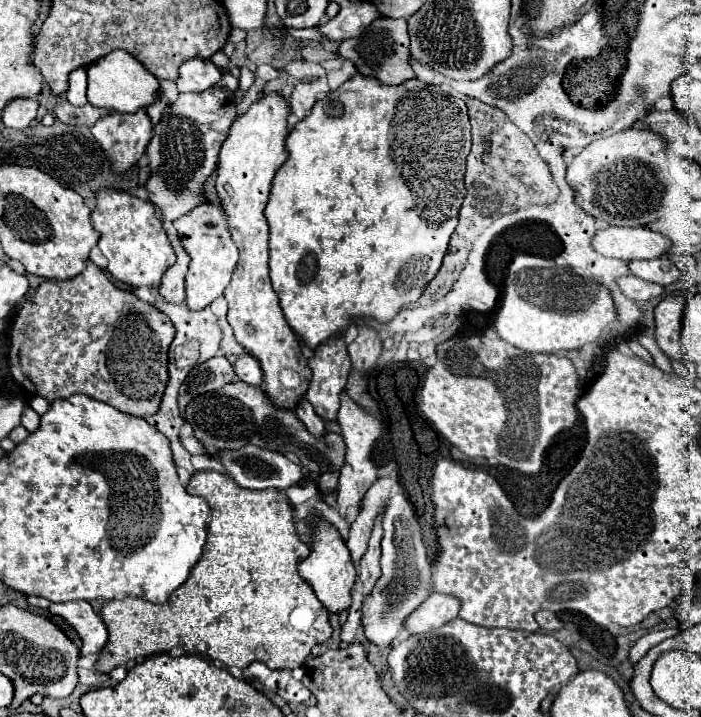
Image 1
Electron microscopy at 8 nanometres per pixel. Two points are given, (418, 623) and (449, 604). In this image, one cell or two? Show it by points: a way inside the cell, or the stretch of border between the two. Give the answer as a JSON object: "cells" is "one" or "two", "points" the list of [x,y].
{"cells":"one","points":[[442,609]]}

